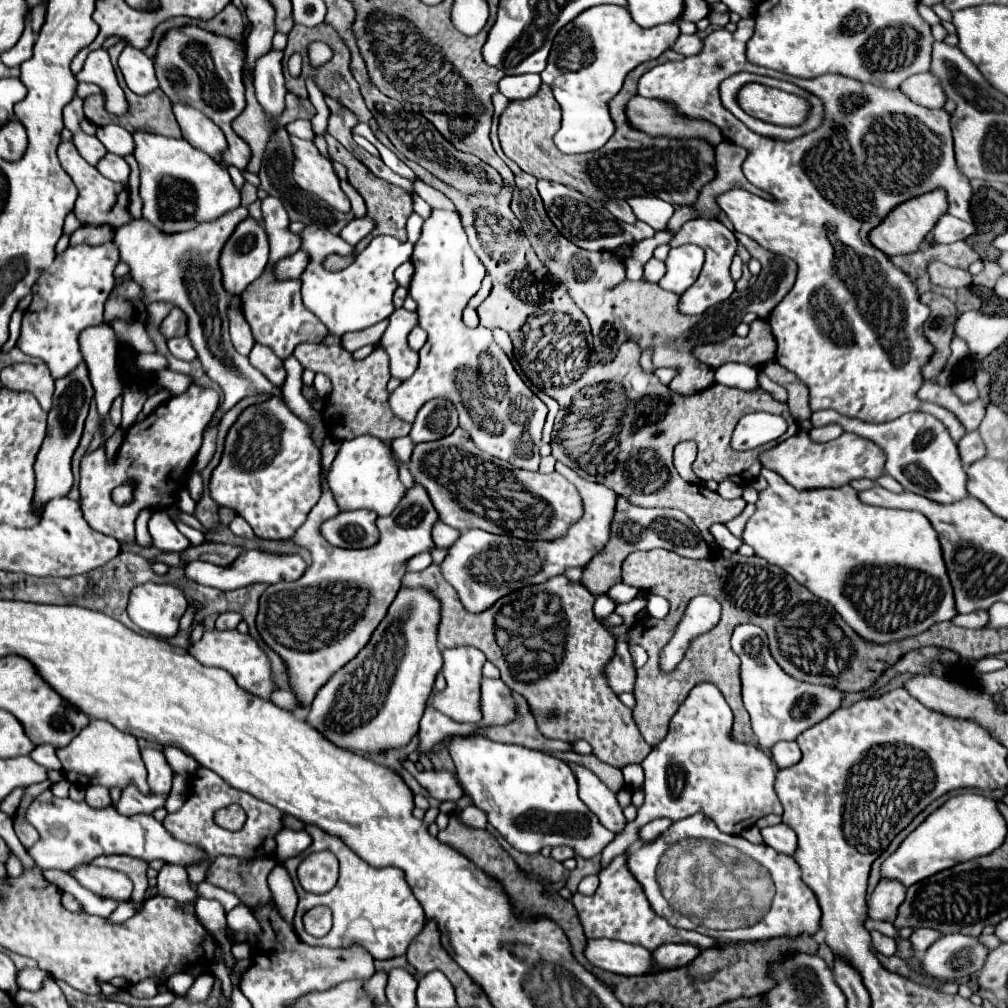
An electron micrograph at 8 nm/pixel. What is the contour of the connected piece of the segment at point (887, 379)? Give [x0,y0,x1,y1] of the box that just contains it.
[638,18,972,442]

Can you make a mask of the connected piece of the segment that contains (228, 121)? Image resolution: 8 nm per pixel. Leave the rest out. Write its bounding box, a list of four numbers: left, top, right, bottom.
[154,26,252,170]

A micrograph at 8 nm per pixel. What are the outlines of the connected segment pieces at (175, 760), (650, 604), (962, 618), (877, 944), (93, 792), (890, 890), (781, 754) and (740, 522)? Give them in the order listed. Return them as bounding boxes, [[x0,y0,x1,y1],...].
[[162,746,198,778],[647,595,670,618],[952,612,988,628],[872,930,896,956],[86,786,112,810],[868,880,906,922],[772,742,802,768],[726,504,754,538]]

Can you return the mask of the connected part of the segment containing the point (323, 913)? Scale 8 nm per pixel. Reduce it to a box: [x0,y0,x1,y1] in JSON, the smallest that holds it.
[303,906,332,936]

